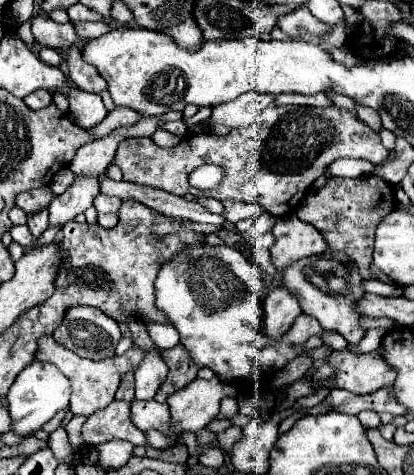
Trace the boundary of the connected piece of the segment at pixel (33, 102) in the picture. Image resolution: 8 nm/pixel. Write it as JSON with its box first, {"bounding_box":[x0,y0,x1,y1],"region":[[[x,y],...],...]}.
{"bounding_box":[24,90,52,110],"region":[[[38,90],[38,92],[30,94],[30,96],[26,96],[24,102],[26,102],[26,106],[28,106],[30,110],[42,110],[42,108],[46,108],[46,106],[52,102],[52,96],[50,96],[50,92]]]}

